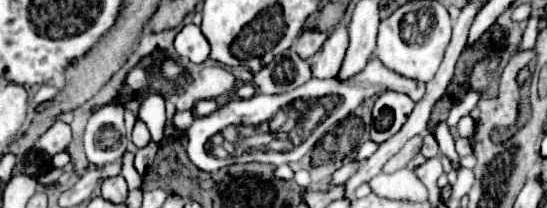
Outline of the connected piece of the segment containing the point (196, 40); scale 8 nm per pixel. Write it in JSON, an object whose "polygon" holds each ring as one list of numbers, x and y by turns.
{"polygon":[[195,24,183,26,181,32,175,36,173,46,181,56,187,56,195,64,205,62,209,56,209,42,205,40,201,28]]}

